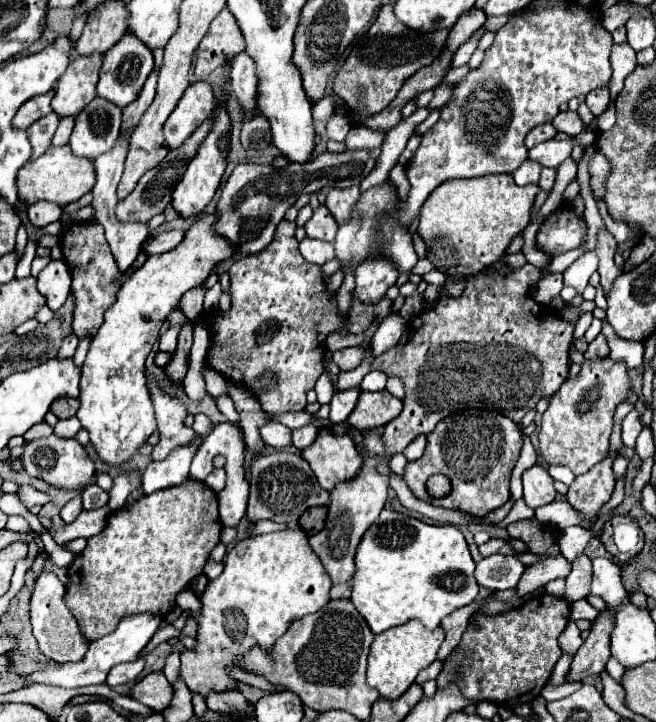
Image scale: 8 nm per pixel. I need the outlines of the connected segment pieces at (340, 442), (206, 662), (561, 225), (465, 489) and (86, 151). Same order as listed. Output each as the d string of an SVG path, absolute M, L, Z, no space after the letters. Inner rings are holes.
M336 423L330 431L318 431L314 445L306 447L302 457L310 463L320 487L326 491L332 491L338 481L354 479L362 467L362 457L348 431L348 423Z
M286 529L278 533L268 533L268 535L250 535L248 539L242 539L236 543L236 547L226 555L224 559L224 571L220 577L210 581L200 595L202 609L196 615L198 621L198 631L196 631L196 647L184 649L180 659L180 677L188 685L192 693L202 695L204 699L212 691L238 691L240 681L230 677L228 669L240 667L242 657L248 653L252 647L260 647L262 651L270 653L274 641L286 633L292 621L314 613L322 609L330 601L330 577L326 577L322 563L318 557L312 553L308 545L306 533L302 529Z
M562 201L556 211L552 211L536 233L536 247L550 257L566 253L580 247L586 225L584 217L574 209L572 203Z
M468 409L444 417L436 429L426 435L426 451L418 461L406 465L404 481L412 493L426 503L484 517L510 499L510 473L520 457L520 449L522 433L512 419L496 411ZM436 473L446 475L452 483L450 493L442 499L434 499L426 493L426 481Z
M102 97L92 99L76 117L76 127L70 137L72 153L94 161L102 153L110 151L120 135L120 117L122 111L116 105Z

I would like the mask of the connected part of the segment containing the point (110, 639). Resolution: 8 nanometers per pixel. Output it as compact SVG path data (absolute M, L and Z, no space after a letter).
M136 613L134 617L124 617L118 623L118 629L114 633L108 633L106 637L100 637L90 643L90 649L86 657L78 663L68 663L68 665L54 665L48 669L40 669L30 675L32 683L48 683L48 685L60 685L60 687L84 687L84 685L98 685L106 683L108 671L124 661L136 661L138 653L146 647L146 643L152 639L156 629L160 627L164 617L156 617L152 613Z

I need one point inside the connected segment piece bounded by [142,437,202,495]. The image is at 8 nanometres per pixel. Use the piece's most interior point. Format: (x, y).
(171, 472)

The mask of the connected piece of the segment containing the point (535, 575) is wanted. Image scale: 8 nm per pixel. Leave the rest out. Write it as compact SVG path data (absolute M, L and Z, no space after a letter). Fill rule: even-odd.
M548 557L542 559L538 563L532 563L530 567L524 569L518 585L516 585L516 597L524 597L532 591L536 591L538 587L544 587L548 581L558 579L558 577L566 577L570 573L570 563L564 557Z

